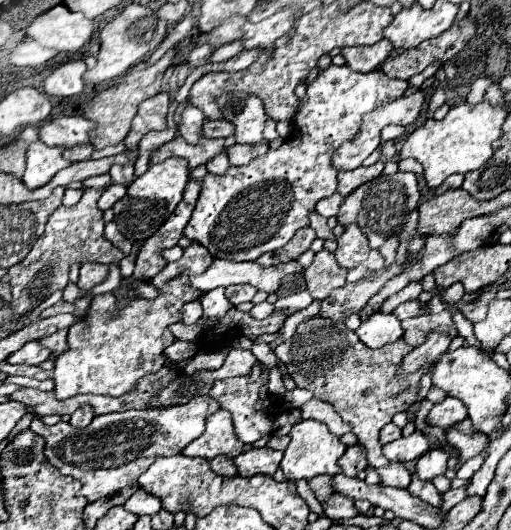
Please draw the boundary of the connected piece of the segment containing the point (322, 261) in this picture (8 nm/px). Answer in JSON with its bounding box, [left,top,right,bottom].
[304,249,346,299]

